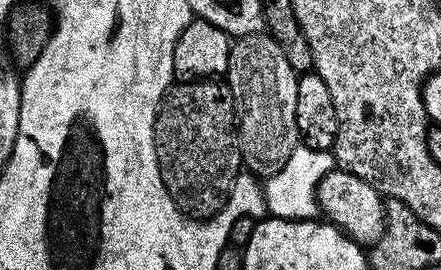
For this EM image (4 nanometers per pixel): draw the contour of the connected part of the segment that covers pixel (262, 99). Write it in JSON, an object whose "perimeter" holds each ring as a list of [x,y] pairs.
{"perimeter":[[[267,32],[236,38],[231,43],[225,81],[236,82],[241,95],[237,127],[240,148],[247,150],[244,161],[254,171],[279,169],[301,142],[295,111],[297,73],[287,62],[285,52]]]}

